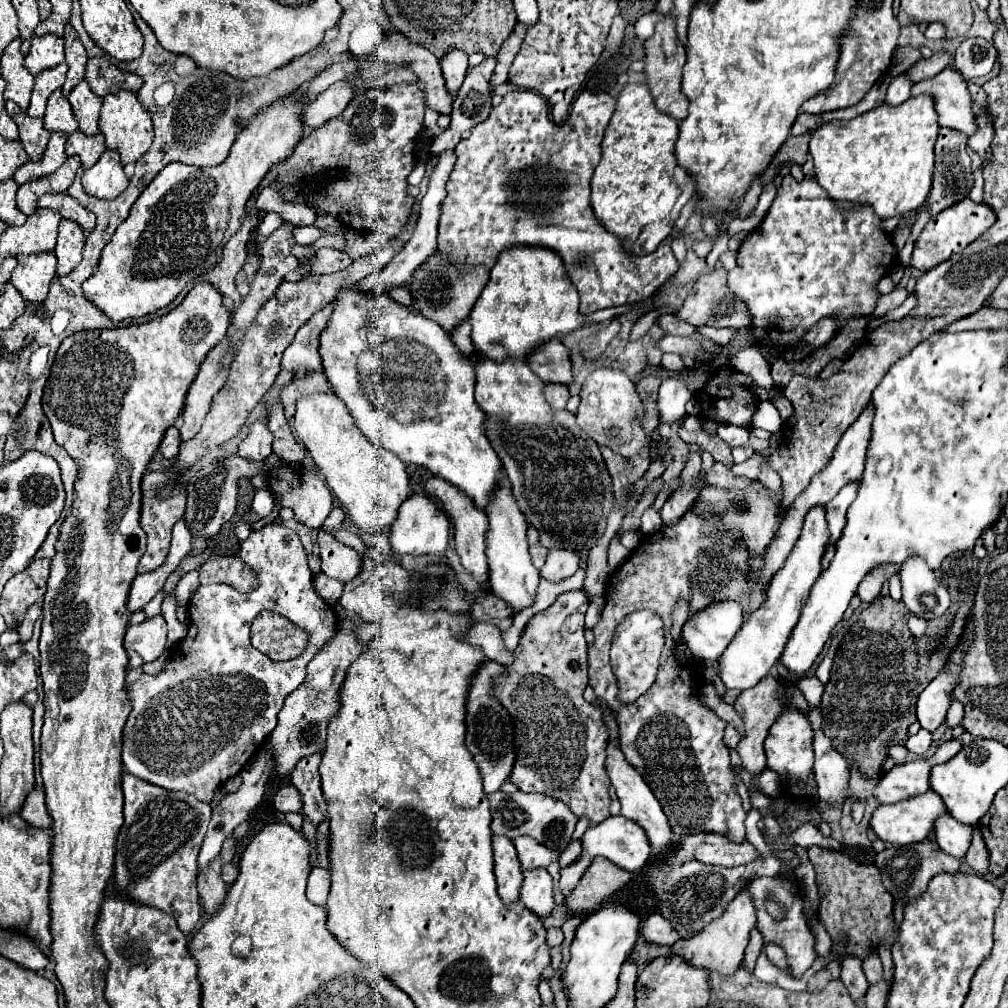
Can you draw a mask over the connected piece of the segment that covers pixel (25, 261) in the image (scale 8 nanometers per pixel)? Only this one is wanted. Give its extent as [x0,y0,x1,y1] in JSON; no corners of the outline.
[11,252,57,304]

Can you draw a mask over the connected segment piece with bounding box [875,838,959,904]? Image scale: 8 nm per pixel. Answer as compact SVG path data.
M927 838L919 844L911 844L907 846L907 850L913 852L913 856L895 856L895 850L893 852L879 852L875 856L875 866L881 870L881 876L883 876L883 884L887 888L887 892L891 892L891 896L899 902L909 902L911 898L917 898L921 896L925 890L927 890L927 884L929 880L935 876L935 874L941 874L941 872L959 872L959 860L953 858L953 856L947 856L937 844L935 840Z

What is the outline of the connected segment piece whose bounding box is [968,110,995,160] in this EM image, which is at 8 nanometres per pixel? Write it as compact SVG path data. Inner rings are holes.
M983 110L976 117L976 123L978 130L974 135L969 137L968 145L974 149L983 160L985 160L985 149L991 145L995 135L995 131L993 130L993 116Z

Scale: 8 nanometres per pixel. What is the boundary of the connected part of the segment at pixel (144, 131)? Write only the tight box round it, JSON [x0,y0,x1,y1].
[99,90,153,164]

